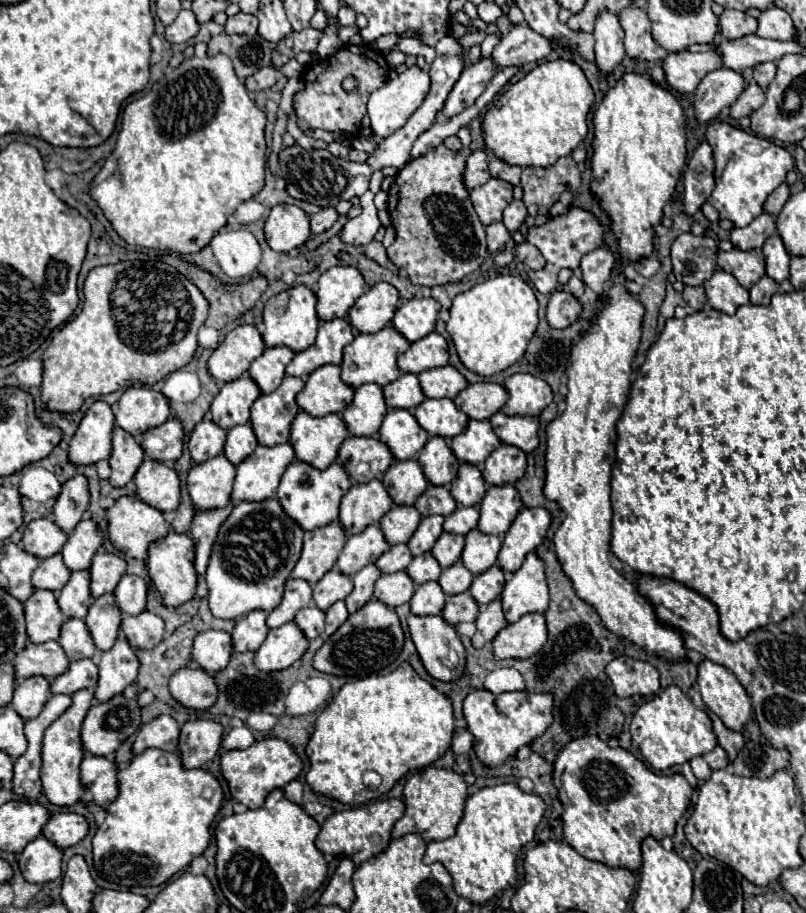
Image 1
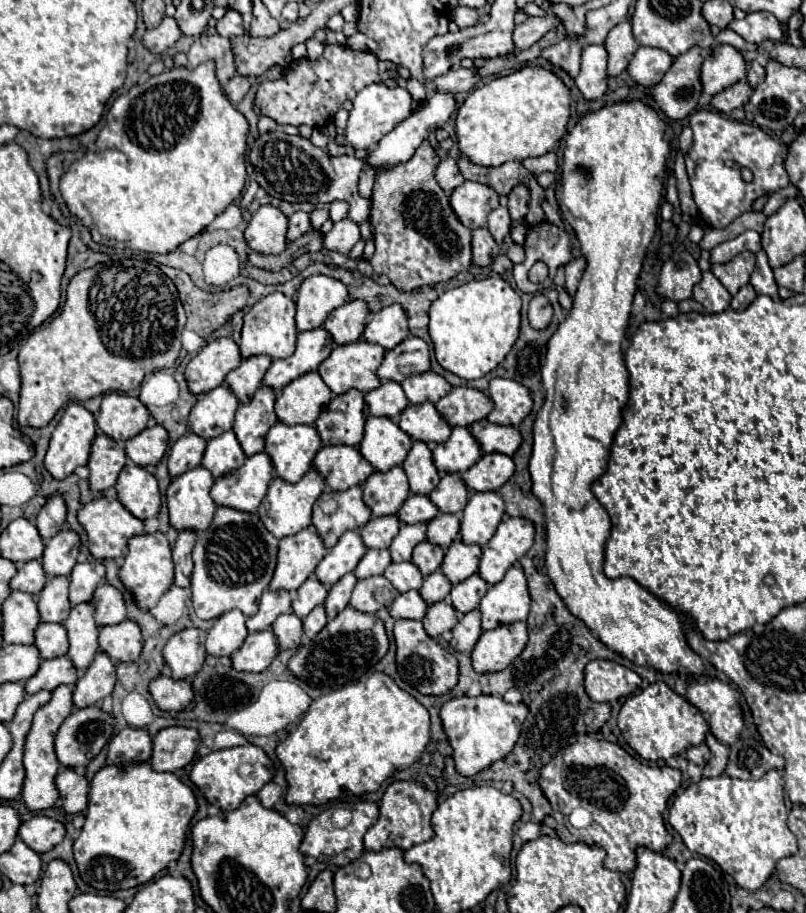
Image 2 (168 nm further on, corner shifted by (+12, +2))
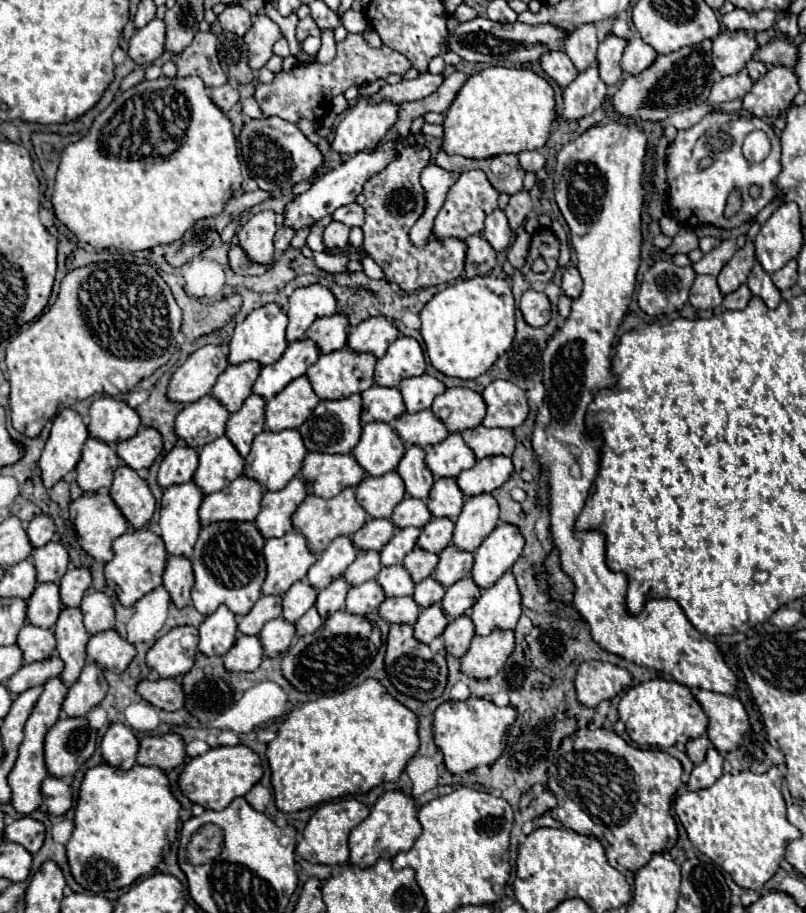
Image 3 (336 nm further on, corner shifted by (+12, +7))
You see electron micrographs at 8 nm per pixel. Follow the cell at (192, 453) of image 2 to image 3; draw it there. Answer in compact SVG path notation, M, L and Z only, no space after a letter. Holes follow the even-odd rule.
M184 443L176 445L160 463L158 483L162 489L178 483L186 483L194 477L198 467L198 451Z

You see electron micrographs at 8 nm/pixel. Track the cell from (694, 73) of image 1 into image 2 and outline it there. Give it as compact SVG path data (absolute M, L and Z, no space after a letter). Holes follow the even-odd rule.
M640 46L628 64L628 74L640 86L654 86L662 80L662 76L668 72L672 62L674 58L668 56L668 52L664 50Z

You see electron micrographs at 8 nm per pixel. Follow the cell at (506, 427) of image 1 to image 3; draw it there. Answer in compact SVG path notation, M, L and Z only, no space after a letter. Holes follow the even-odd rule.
M478 425L474 429L466 429L462 435L468 447L472 447L476 459L484 459L488 455L510 457L516 447L516 439L510 429L488 429L484 425Z

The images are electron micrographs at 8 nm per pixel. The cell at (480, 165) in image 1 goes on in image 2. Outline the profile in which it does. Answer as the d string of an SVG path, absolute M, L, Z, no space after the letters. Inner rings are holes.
M454 158L442 160L442 162L436 166L436 170L434 170L434 178L436 178L436 182L440 184L440 188L444 190L446 196L450 196L452 190L464 182L464 176L460 174L460 170L458 170Z

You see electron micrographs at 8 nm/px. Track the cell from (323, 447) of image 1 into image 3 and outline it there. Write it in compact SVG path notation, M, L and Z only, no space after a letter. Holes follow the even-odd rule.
M284 429L284 431L262 431L256 435L256 439L252 441L252 451L246 457L246 465L244 465L244 475L256 479L262 487L270 489L270 491L278 491L284 489L292 477L296 477L302 469L302 461L306 455L306 447L302 441L302 435L298 429Z

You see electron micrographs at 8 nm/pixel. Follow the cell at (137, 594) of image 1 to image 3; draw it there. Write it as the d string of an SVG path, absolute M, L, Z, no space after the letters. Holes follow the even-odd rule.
M90 589L82 599L80 611L84 615L84 625L90 635L100 633L100 631L108 631L114 627L116 609L112 605L112 599L102 591Z

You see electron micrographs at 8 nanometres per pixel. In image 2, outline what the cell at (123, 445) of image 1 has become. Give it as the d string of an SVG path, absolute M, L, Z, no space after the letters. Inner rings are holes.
M98 432L90 450L90 460L88 460L90 490L104 492L106 488L114 486L126 460L128 458L126 458L124 448L116 440Z

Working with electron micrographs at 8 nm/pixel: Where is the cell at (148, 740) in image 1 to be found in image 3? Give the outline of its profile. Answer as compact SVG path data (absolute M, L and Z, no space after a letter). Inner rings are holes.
M114 723L110 725L110 729L102 739L102 759L108 765L120 769L132 769L136 765L138 747L140 741L134 735L134 731L124 723Z

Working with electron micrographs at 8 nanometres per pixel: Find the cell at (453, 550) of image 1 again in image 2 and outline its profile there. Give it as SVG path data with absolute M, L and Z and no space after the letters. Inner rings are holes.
M428 540L420 542L412 554L412 564L422 572L422 576L436 572L440 568L442 560L444 560L444 550L440 546L430 544Z

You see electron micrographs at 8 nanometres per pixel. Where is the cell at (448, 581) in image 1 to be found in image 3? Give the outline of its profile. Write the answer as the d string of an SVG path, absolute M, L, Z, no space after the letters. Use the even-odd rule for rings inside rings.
M430 575L428 579L424 579L416 585L416 591L414 591L412 597L420 607L430 607L434 603L440 603L444 593L446 593L446 589Z

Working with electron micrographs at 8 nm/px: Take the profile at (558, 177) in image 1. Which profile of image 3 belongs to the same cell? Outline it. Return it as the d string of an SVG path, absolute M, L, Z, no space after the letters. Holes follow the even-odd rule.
M520 191L520 193L510 197L510 203L508 203L504 213L508 217L508 223L510 223L512 231L516 231L524 223L526 215L530 213L530 209L532 209L532 199L530 199L528 191Z

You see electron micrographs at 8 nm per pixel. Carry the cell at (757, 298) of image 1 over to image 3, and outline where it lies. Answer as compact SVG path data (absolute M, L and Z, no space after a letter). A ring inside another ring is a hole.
M740 285L734 293L728 293L722 301L722 309L744 309L752 299L752 293L746 285Z

